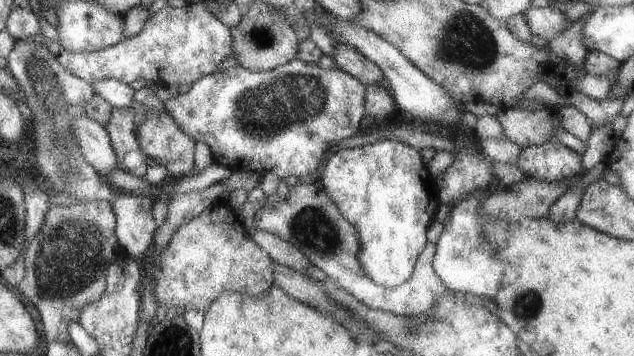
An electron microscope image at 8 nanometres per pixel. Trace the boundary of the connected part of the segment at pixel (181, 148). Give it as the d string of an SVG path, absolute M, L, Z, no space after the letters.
M148 113L146 118L135 128L135 137L142 152L166 168L171 178L177 179L195 172L195 140L188 136L167 113Z

